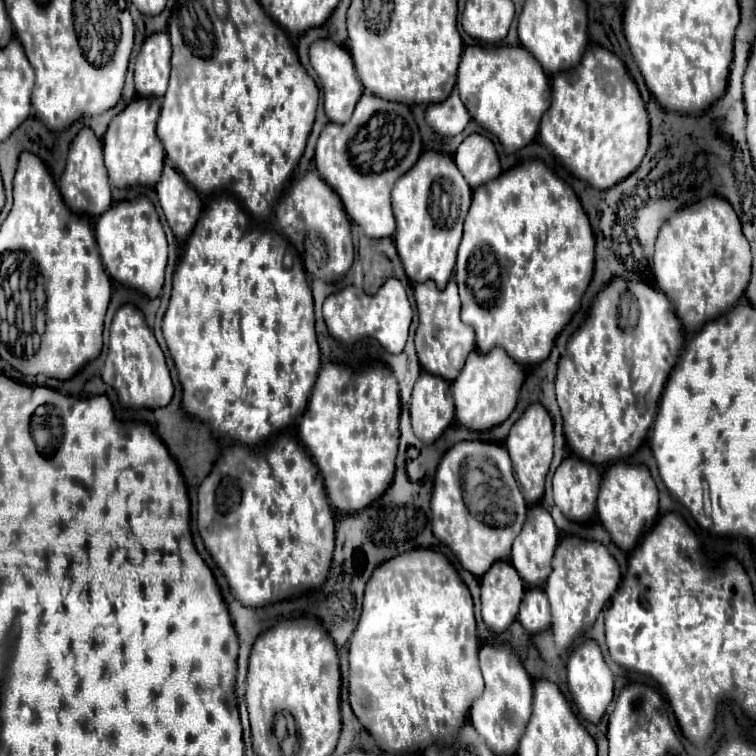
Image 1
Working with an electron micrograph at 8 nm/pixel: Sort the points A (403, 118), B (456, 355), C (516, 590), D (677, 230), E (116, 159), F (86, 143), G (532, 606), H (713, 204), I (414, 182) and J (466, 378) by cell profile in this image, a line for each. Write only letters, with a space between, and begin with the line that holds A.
A
B
C
D H
E
F
G
I
J

